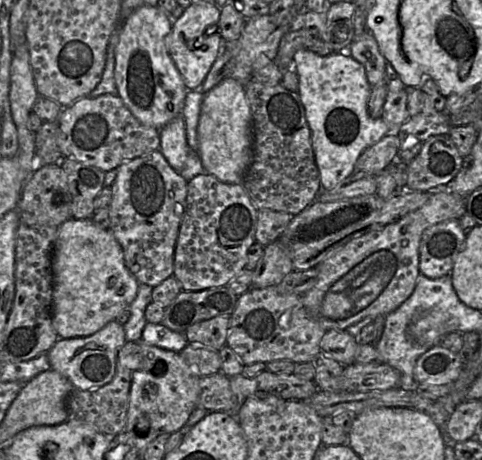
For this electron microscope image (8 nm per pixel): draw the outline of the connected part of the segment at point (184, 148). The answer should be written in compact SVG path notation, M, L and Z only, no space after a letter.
M182 114L173 118L160 130L160 151L175 166L176 172L187 182L197 175L207 174L199 155L187 142L185 120Z

